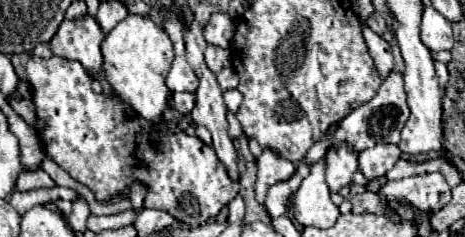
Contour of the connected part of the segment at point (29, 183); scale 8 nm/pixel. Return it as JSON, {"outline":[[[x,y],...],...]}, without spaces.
{"outline":[[[27,170],[27,172],[21,172],[17,178],[17,190],[21,192],[35,190],[35,188],[49,188],[49,186],[55,186],[55,182],[43,170]]]}

